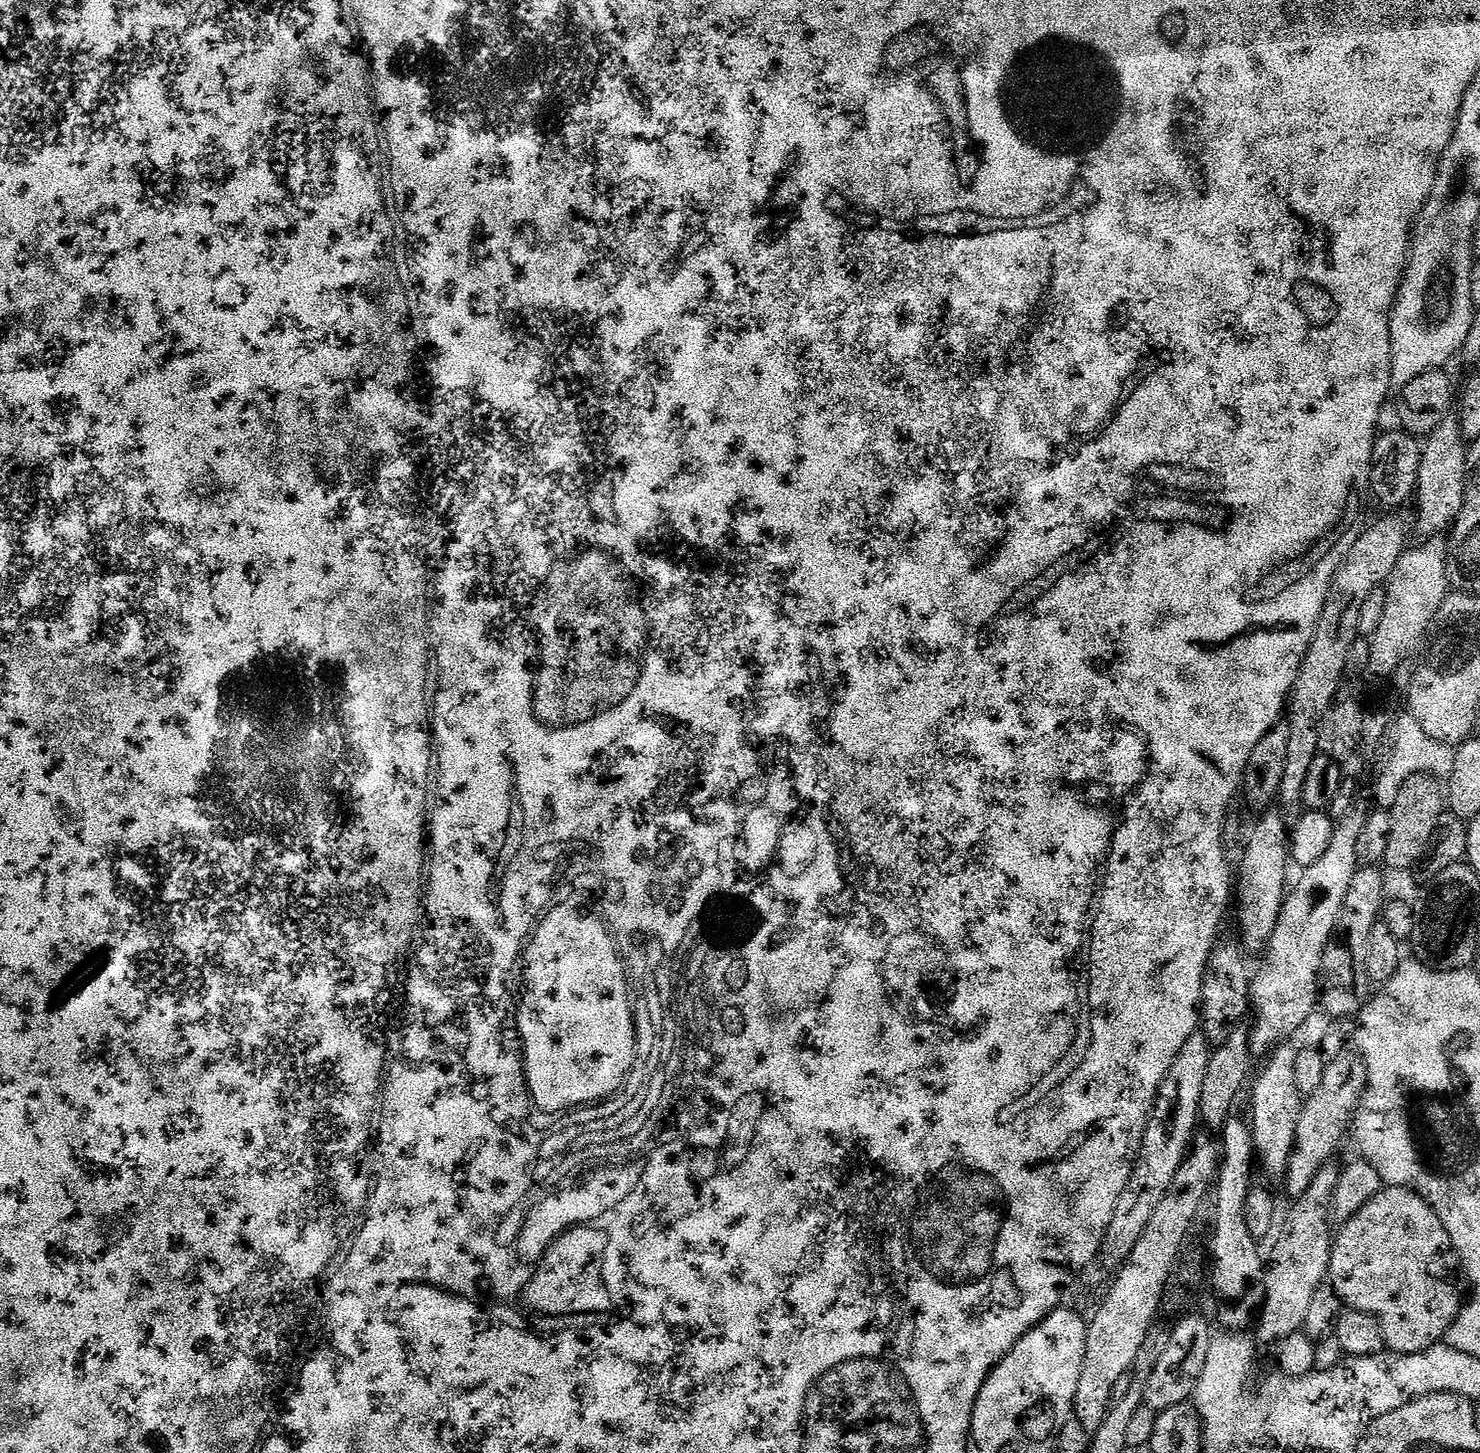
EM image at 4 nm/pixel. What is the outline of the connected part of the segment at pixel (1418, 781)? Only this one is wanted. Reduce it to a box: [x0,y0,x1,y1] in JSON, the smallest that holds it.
[1383,774,1446,871]

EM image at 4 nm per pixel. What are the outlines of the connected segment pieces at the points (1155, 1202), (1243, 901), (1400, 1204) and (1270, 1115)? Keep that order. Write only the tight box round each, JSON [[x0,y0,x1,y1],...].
[[1104,1030,1214,1258],[1234,811,1290,954],[1328,1187,1462,1354],[1250,1046,1302,1177]]

